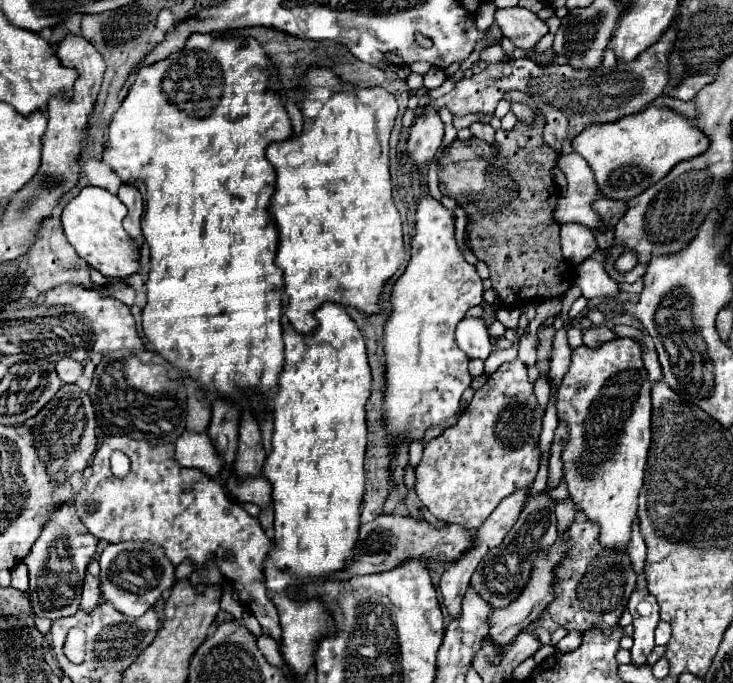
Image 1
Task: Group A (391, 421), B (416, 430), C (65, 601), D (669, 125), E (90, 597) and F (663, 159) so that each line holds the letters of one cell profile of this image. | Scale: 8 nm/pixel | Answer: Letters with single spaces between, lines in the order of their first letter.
A B
C
D F
E

